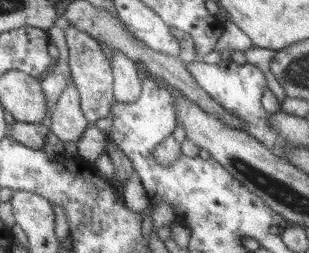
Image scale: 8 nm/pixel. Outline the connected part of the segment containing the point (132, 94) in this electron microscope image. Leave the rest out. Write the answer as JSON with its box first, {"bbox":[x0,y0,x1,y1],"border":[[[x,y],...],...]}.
{"bbox":[111,49,141,103],"border":[[[111,49],[111,71],[113,71],[113,97],[115,101],[121,103],[135,103],[141,95],[141,83],[137,77],[137,67],[135,61],[131,61],[125,53],[119,49]]]}

